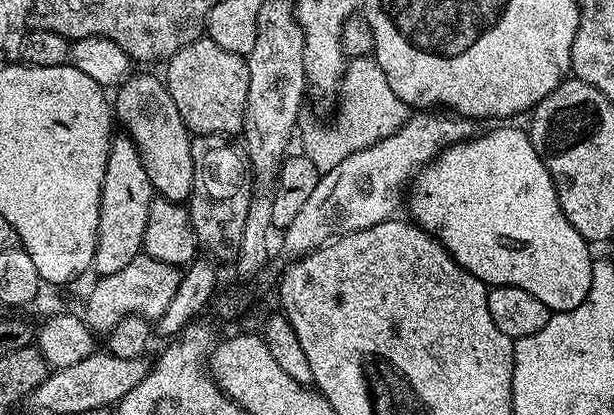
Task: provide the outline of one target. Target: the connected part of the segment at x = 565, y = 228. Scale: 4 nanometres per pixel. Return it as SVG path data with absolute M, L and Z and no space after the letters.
M524 127L493 128L490 132L483 133L482 136L477 134L472 138L460 140L449 148L444 148L437 155L436 160L426 164L417 173L411 185L411 191L407 196L407 208L408 204L410 212L408 215L412 217L416 224L425 232L431 233L452 254L453 261L459 267L467 270L475 278L479 278L486 286L499 284L503 286L519 286L519 290L527 290L527 294L532 294L533 297L539 298L539 302L543 302L543 306L547 306L550 313L575 310L575 306L583 303L591 290L591 274L593 273L594 261L594 257L589 256L591 245L589 241L582 238L579 230L575 230L575 226L571 226L571 222L567 222L567 214L563 214L563 210L559 206L559 198L557 197L551 174L547 170L545 163L539 158L539 154L535 154L535 146L530 142L529 133Z

